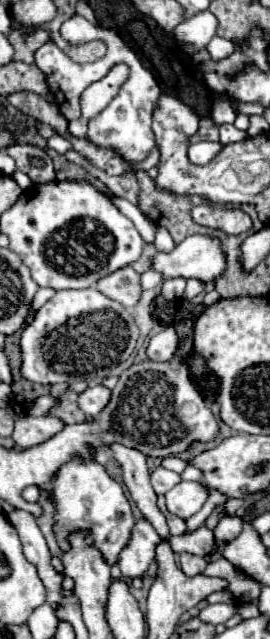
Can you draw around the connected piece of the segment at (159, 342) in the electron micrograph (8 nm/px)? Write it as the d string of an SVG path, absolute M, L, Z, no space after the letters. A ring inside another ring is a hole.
M168 326L150 338L146 356L148 356L148 360L154 360L154 362L170 362L170 360L174 360L176 346L178 346L176 330L172 326Z

